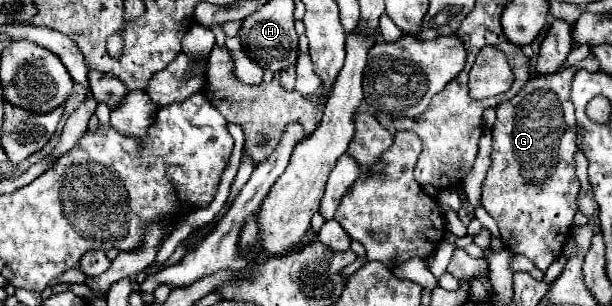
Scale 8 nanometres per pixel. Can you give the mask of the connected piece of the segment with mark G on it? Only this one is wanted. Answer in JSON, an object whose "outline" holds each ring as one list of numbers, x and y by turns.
{"outline":[[577,68,531,76,517,96,497,106,497,120,491,130,493,164,481,192,481,204,495,218,505,247,526,256,541,270,559,258,577,212,575,108,569,100,573,70]]}

